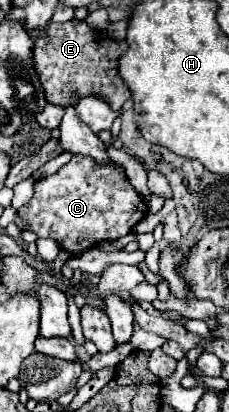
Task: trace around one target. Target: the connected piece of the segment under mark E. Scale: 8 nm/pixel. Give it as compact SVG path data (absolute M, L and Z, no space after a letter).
M70 19L66 23L48 23L46 35L30 31L34 39L34 63L38 79L46 91L46 99L54 105L72 105L86 95L104 99L114 111L120 111L130 97L128 85L118 75L118 57L126 53L126 41L112 39L108 33L90 29L84 21Z

